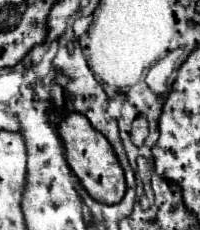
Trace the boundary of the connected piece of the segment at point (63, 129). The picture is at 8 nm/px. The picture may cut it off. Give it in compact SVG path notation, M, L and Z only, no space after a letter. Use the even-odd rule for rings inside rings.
M53 108L49 112L51 118L55 118L51 124L57 130L57 134L63 140L65 146L65 156L67 156L67 164L71 166L73 174L79 178L79 182L83 184L83 188L89 192L91 198L95 198L97 202L103 204L117 204L121 202L121 198L125 196L125 176L123 170L111 150L111 144L107 142L107 138L103 134L99 134L89 120L75 112L75 110L61 110L61 108Z

